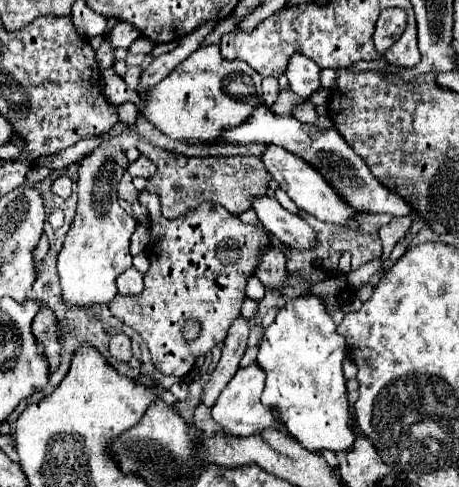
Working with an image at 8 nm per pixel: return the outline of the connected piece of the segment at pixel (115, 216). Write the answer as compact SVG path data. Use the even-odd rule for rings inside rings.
M111 143L99 145L79 163L77 215L57 257L65 303L95 305L113 301L117 295L117 275L131 267L129 239L137 227L137 221L129 213L125 213L117 203L117 185L127 165L129 161L125 157L125 151L119 145Z

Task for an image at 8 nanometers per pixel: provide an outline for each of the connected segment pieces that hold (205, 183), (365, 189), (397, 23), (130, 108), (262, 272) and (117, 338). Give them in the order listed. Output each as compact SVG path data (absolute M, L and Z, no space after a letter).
M143 137L139 139L137 149L157 165L157 173L147 181L145 191L161 197L163 215L167 219L177 219L203 201L219 203L229 213L239 215L251 209L251 201L255 197L265 195L269 181L273 179L259 157L185 157L159 149Z
M259 105L243 125L225 131L223 139L227 143L269 143L269 145L273 143L273 145L285 147L293 155L313 165L343 195L343 199L357 209L357 213L391 213L395 217L411 213L409 203L405 203L391 189L385 189L373 177L365 161L347 145L347 141L341 137L337 129L321 129L315 125L299 123L293 117L277 117L271 113L271 109L267 109L265 105Z
M387 8L377 19L375 27L375 49L383 55L406 28L407 15L401 8Z
M123 103L119 105L119 121L125 123L129 129L135 129L135 119L139 117L139 111L133 103Z
M277 247L267 249L267 253L261 257L261 263L259 263L257 271L255 271L257 279L265 285L265 289L281 291L285 287L287 275L289 275L285 263L287 263L287 259Z
M117 333L111 337L111 343L109 343L109 353L121 361L121 363L127 363L131 359L131 341L125 333Z

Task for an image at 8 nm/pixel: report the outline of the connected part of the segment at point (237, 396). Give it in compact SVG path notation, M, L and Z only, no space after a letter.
M253 363L245 369L239 369L235 373L235 377L227 383L227 387L221 391L217 403L213 405L211 413L213 413L213 419L215 423L227 431L229 435L235 435L235 437L249 437L249 435L255 435L267 427L277 427L277 417L273 417L273 411L269 411L269 407L265 407L259 397L263 393L263 377L265 373Z

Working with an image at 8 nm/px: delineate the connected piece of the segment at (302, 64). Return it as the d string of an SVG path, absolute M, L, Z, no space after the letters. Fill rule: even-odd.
M293 55L287 67L287 79L291 85L291 91L295 91L301 99L311 99L321 89L321 69L315 61L309 61L307 57Z

